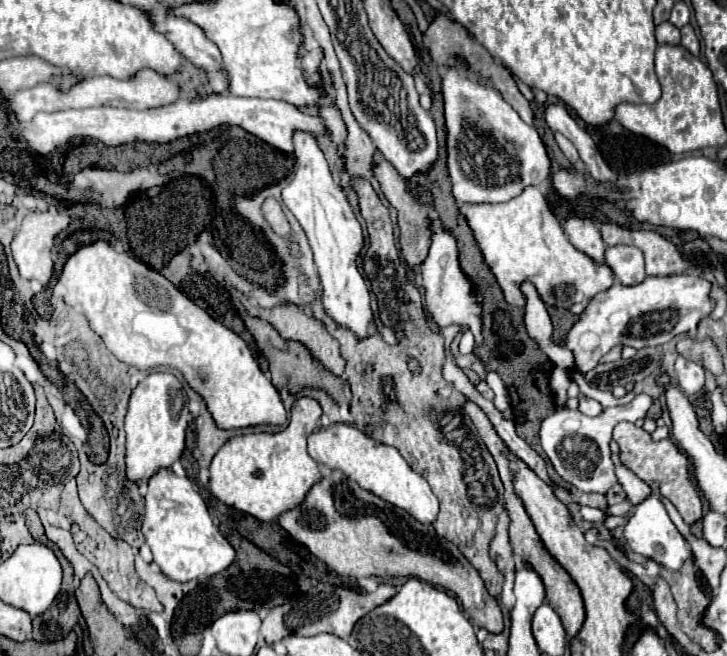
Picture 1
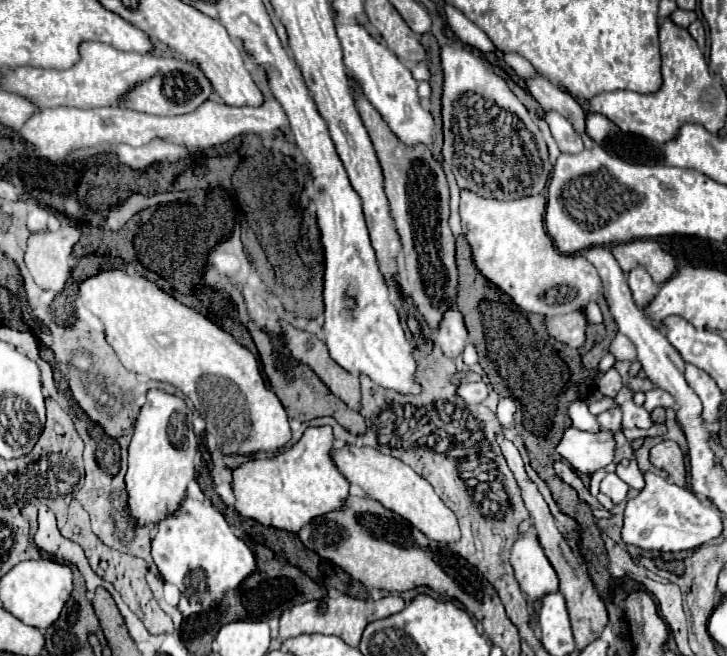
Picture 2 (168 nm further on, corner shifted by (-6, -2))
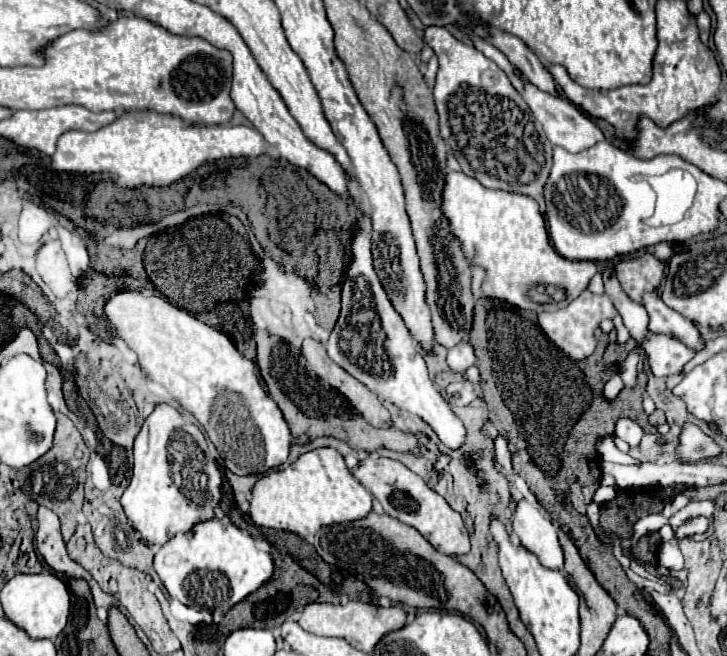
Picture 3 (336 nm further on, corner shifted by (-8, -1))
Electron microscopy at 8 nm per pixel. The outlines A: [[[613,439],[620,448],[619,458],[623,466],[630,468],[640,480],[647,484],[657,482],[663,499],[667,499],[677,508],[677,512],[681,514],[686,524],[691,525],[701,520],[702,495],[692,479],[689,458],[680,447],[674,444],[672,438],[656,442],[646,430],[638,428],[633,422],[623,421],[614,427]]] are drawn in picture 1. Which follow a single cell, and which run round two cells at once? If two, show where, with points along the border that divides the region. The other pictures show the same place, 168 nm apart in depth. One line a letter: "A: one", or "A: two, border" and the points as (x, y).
A: one

